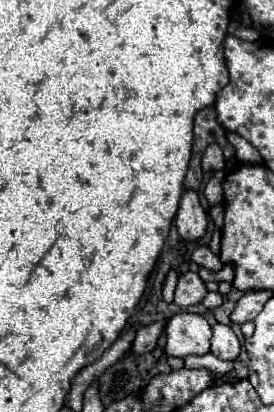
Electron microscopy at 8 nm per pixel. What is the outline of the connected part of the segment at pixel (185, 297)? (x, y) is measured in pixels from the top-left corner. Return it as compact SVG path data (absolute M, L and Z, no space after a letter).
M183 273L177 281L175 287L175 303L179 307L189 307L189 305L197 305L201 303L201 299L205 297L207 289L205 283L199 279L197 273Z

